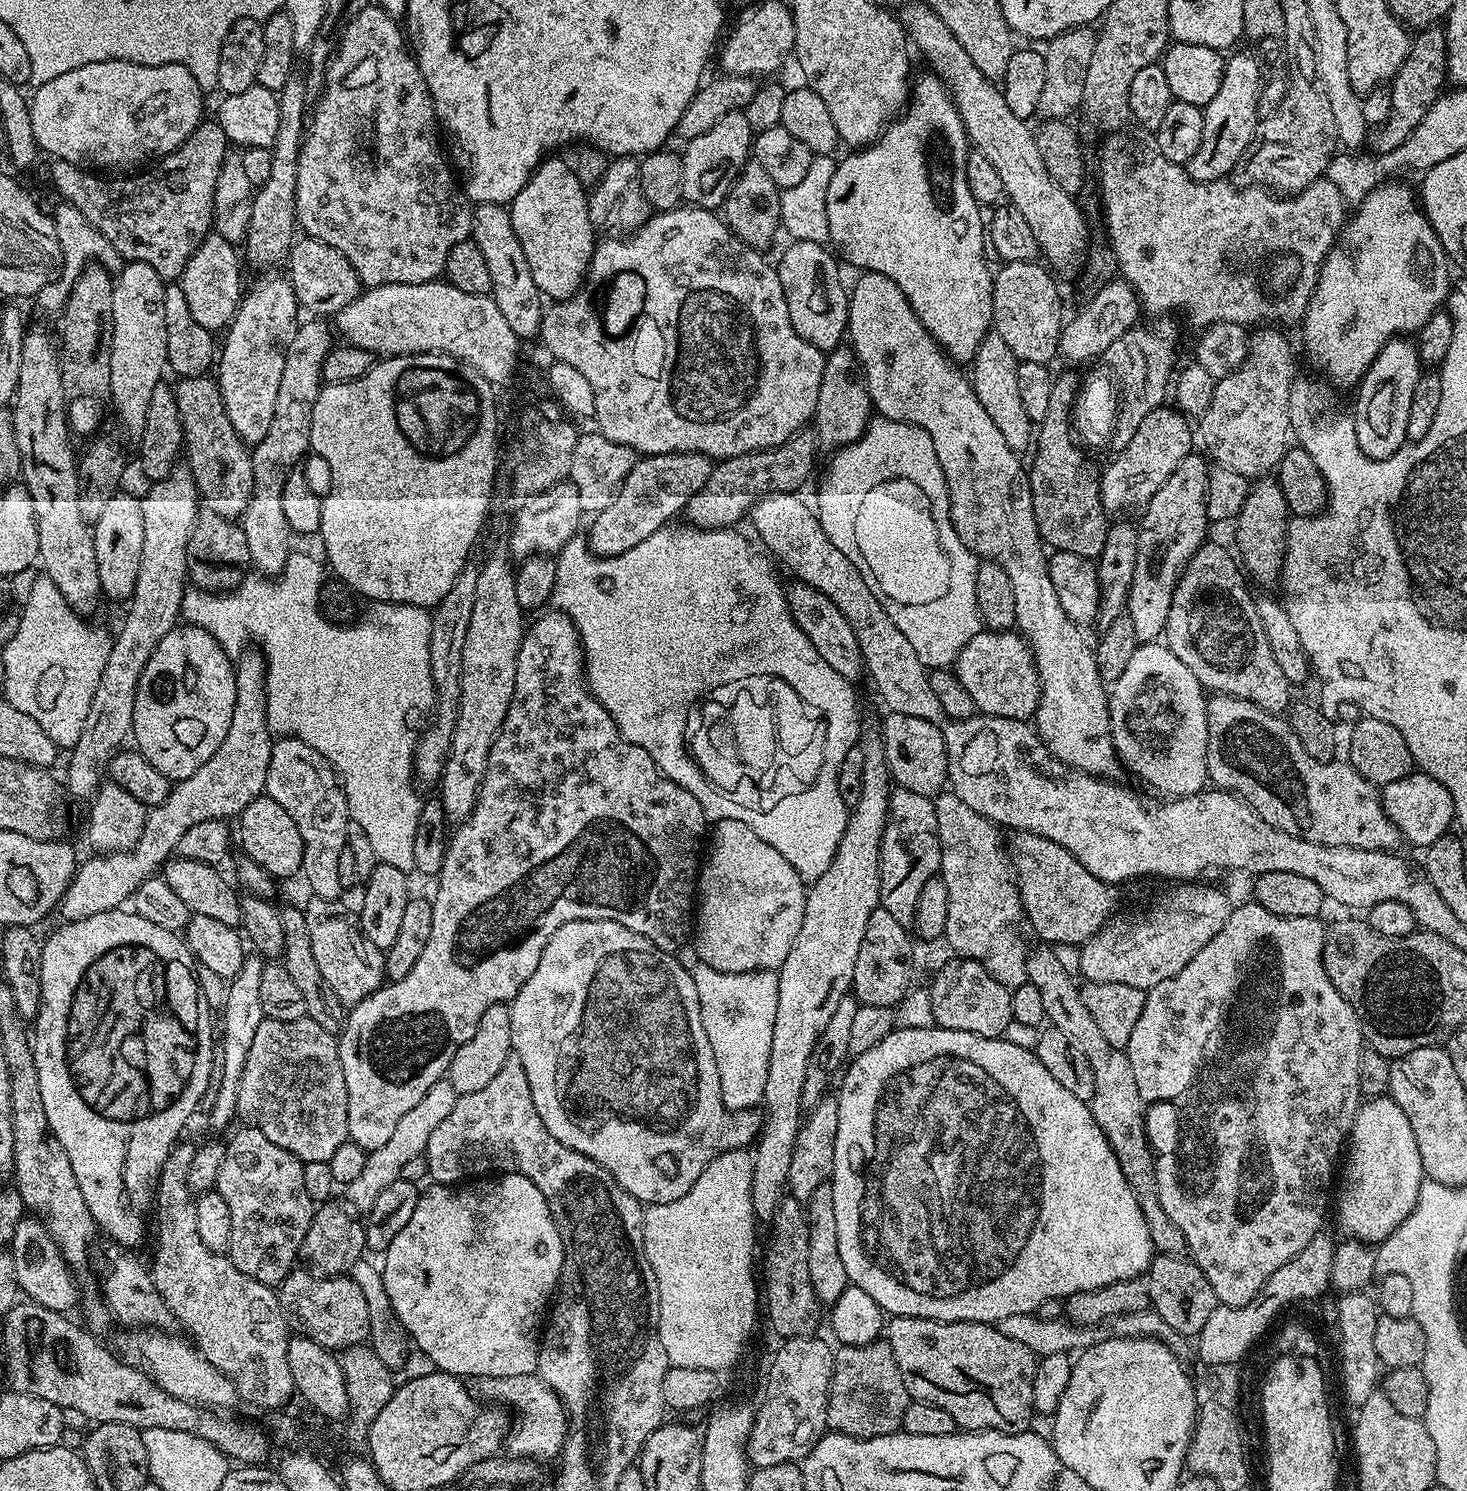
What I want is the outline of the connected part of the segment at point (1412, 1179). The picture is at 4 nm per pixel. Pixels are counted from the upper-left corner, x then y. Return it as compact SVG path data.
M1388 1094L1365 1099L1354 1118L1352 1134L1348 1138L1346 1155L1342 1160L1342 1171L1338 1176L1340 1197L1334 1200L1334 1216L1336 1212L1336 1220L1345 1232L1343 1235L1369 1246L1379 1245L1414 1210L1420 1186L1425 1180L1418 1142L1414 1138L1414 1130L1410 1130L1410 1121L1406 1114L1402 1114L1402 1106L1398 1106L1398 1102L1394 1102Z

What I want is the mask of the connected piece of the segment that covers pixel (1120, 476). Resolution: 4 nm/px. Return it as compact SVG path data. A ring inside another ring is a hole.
M1172 406L1158 407L1144 418L1129 444L1125 448L1119 449L1118 456L1120 457L1100 476L1100 497L1105 512L1115 514L1115 512L1128 512L1131 508L1140 510L1150 502L1150 498L1154 498L1154 494L1160 489L1162 482L1166 482L1166 478L1170 478L1170 474L1174 474L1174 470L1178 470L1178 466L1193 451L1194 428L1193 425L1191 428L1188 424L1191 424L1189 417Z

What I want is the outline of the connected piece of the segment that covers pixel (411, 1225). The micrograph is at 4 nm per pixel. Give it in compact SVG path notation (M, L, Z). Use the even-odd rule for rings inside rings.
M505 1172L493 1175L491 1178L480 1178L475 1182L461 1182L455 1186L451 1184L433 1183L432 1188L424 1188L418 1198L418 1206L414 1206L414 1215L410 1222L406 1222L404 1229L390 1242L387 1252L383 1253L382 1275L386 1294L396 1311L396 1317L408 1333L411 1343L416 1344L433 1360L435 1367L441 1372L449 1372L451 1376L469 1378L491 1378L493 1376L517 1376L518 1374L533 1374L536 1372L536 1354L538 1351L538 1333L542 1328L542 1317L553 1299L560 1282L560 1271L564 1261L564 1247L562 1238L558 1234L558 1226L550 1214L550 1206L546 1198L542 1198L542 1190L530 1182L522 1174Z

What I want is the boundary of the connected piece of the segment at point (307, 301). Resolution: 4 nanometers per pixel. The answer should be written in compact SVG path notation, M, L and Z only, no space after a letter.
M297 239L288 251L286 275L296 295L296 303L305 313L316 318L335 317L337 312L350 306L350 302L354 302L354 298L358 298L362 291L354 266L350 266L350 262L341 252L334 250L334 246L321 240Z

